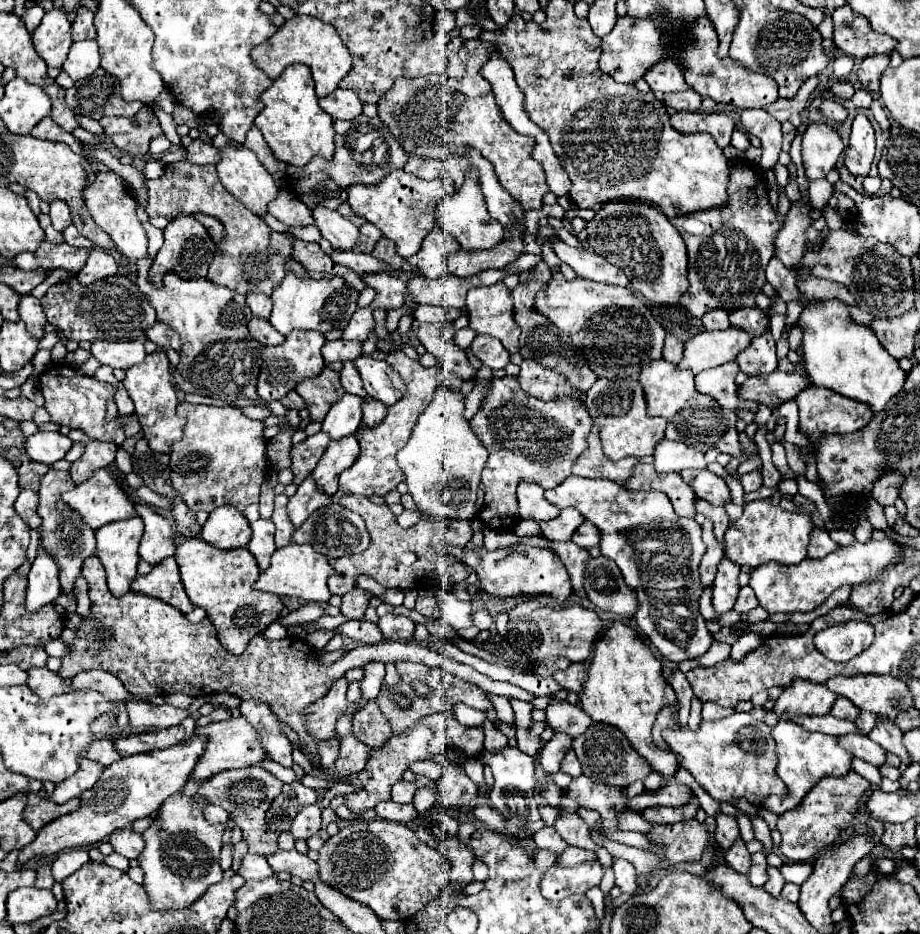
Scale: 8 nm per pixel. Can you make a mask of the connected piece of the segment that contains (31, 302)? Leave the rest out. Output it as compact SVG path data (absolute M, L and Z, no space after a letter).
M23 294L21 300L19 300L19 316L27 324L27 328L33 336L37 336L37 338L43 336L45 314L43 314L39 298L35 298L31 294Z

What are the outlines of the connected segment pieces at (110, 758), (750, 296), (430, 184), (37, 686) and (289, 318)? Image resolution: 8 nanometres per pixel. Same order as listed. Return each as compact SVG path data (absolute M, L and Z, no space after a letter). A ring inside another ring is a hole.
M97 740L83 754L85 754L85 758L95 760L95 762L99 762L103 766L111 766L113 762L117 762L117 760L123 758L121 754L117 754L117 750L115 750L115 746L113 746L111 740L101 740L101 742Z
M737 158L737 168L729 170L727 202L713 210L699 210L693 214L671 218L671 224L681 232L689 256L689 288L679 298L679 304L683 308L687 308L693 316L701 318L705 312L715 308L735 310L735 308L755 306L755 296L765 282L765 268L773 258L775 234L781 228L781 224L775 218L775 210L769 202L769 186L765 178L759 174L757 164Z
M391 170L385 178L381 178L381 182L373 184L373 186L353 184L347 192L349 192L351 208L359 216L367 218L367 222L375 224L383 232L385 238L393 240L397 244L397 252L403 258L409 258L409 256L417 254L423 238L435 226L433 214L435 214L439 202L449 192L453 192L453 180L451 178L421 180L405 170Z
M33 668L33 670L27 670L27 686L39 696L39 698L49 698L49 696L55 696L55 694L63 694L63 692L69 692L71 686L69 686L69 680L63 680L59 674L51 672L49 668Z
M287 272L285 278L273 288L273 310L269 316L269 322L279 330L283 336L287 336L291 330L317 330L317 332L329 332L333 328L343 330L351 318L351 314L357 310L357 298L359 292L349 290L349 286L343 282L343 278L325 274L323 278L311 278L309 272L305 272L303 278L295 276L293 272Z

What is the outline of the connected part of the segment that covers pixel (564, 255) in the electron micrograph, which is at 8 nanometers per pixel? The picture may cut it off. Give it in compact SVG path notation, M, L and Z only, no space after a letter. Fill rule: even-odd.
M555 242L553 250L581 278L587 278L587 280L593 280L593 282L615 284L615 286L627 286L629 284L629 278L625 278L623 270L609 264L603 256L597 256L593 252L585 252L581 248L571 248L565 242Z

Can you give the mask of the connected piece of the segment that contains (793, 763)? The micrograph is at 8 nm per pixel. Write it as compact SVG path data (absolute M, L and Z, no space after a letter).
M779 720L773 730L771 730L773 740L777 742L777 756L779 756L779 764L777 764L777 776L785 782L787 786L787 794L783 796L773 796L773 798L765 798L765 810L773 812L773 814L783 814L791 808L795 808L803 796L825 776L825 774L847 774L851 770L851 754L839 746L837 738L821 734L821 732L807 732L801 726L797 726L791 720Z

